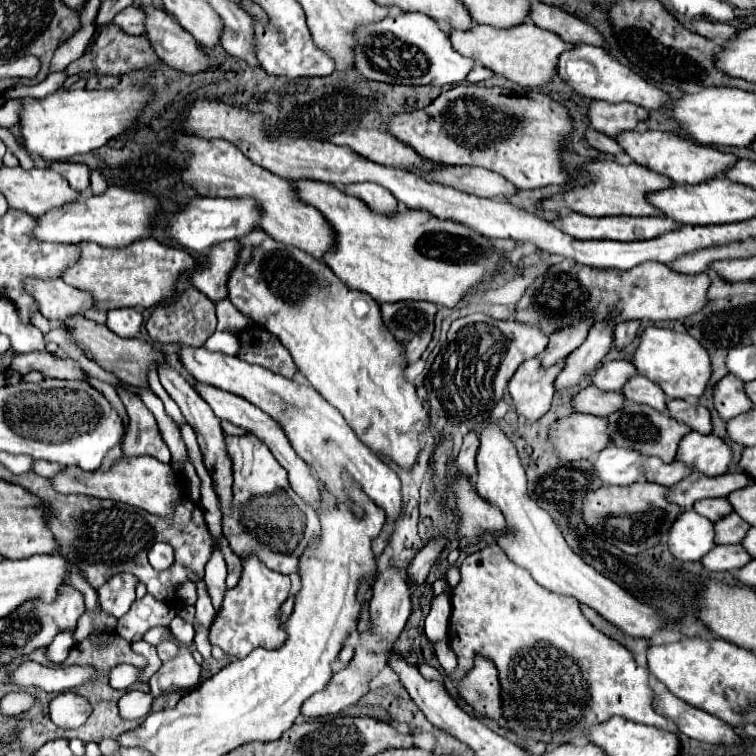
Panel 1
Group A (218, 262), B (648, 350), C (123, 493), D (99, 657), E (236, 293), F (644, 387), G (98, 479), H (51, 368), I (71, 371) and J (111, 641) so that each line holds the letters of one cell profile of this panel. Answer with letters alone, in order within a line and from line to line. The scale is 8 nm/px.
A
B
C G
D J
E
F
H I

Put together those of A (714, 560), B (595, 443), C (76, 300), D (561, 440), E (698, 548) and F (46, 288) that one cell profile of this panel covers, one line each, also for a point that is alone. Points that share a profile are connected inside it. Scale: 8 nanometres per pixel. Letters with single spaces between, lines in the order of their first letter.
A
B D
C F
E

